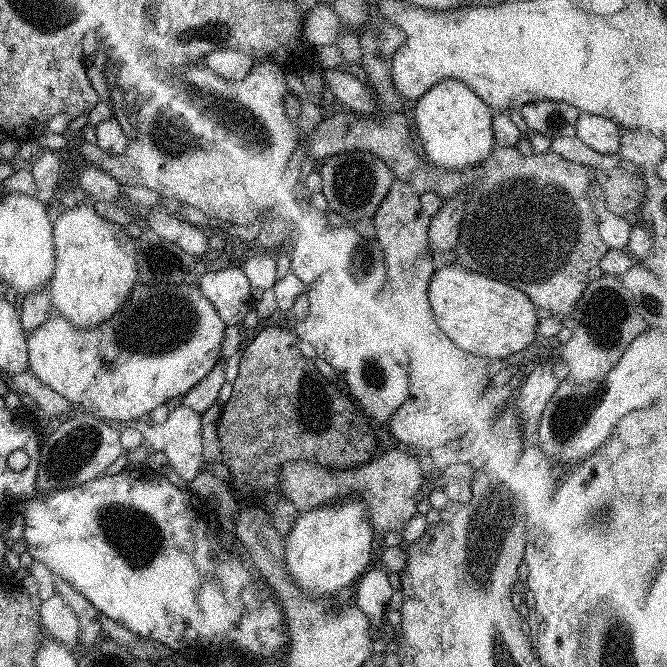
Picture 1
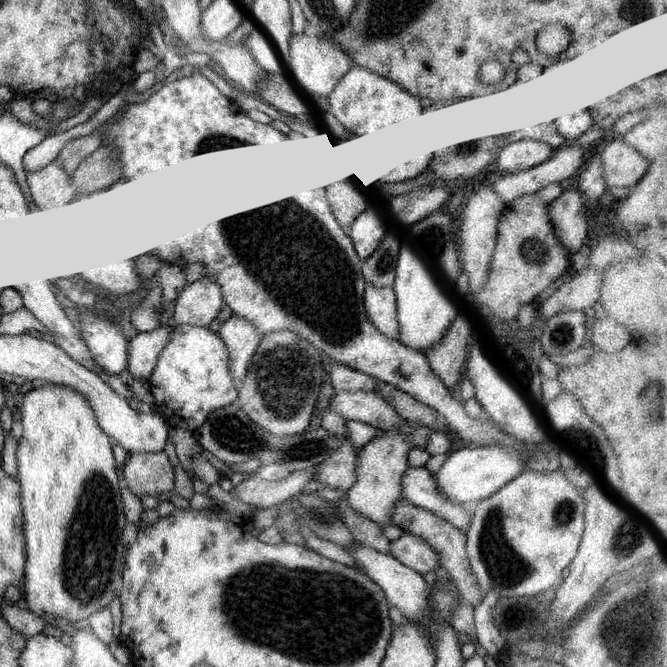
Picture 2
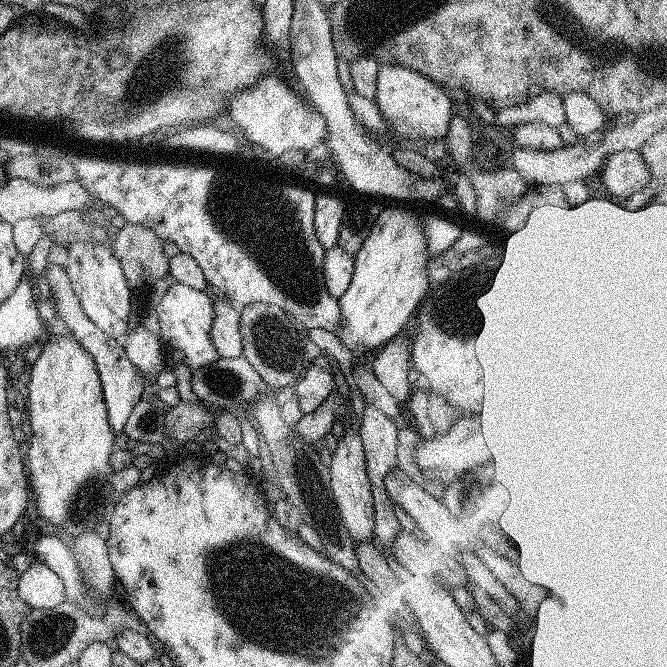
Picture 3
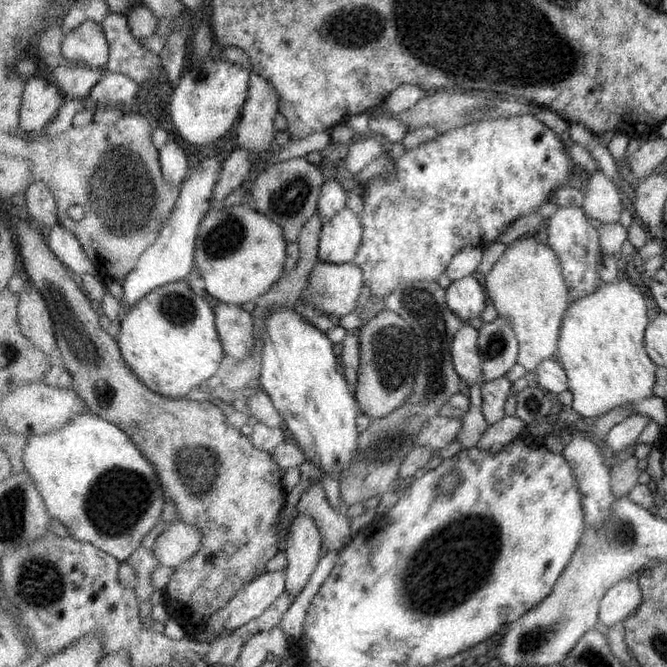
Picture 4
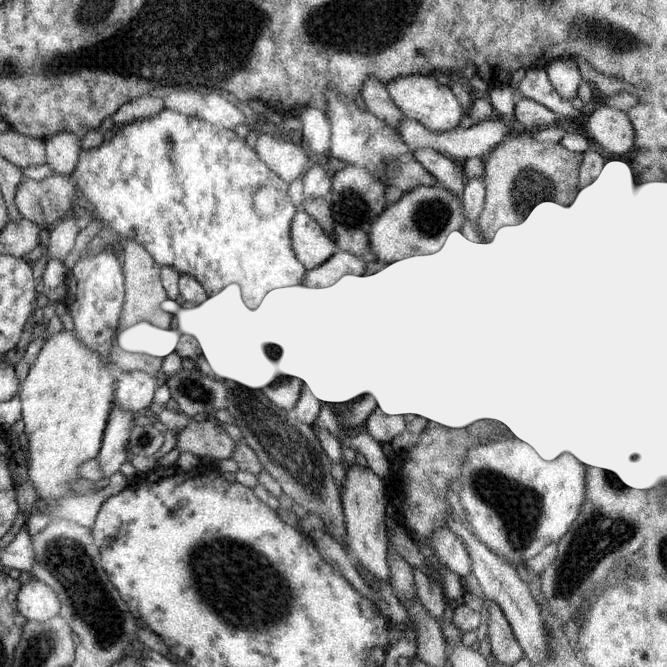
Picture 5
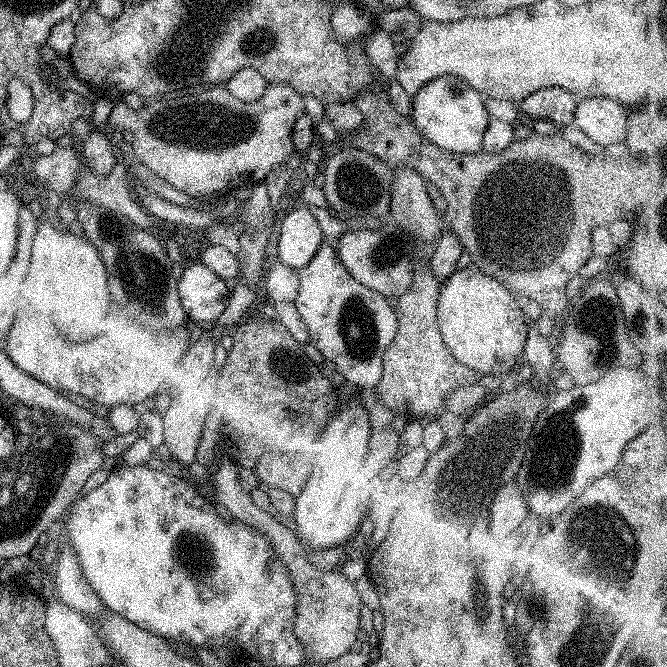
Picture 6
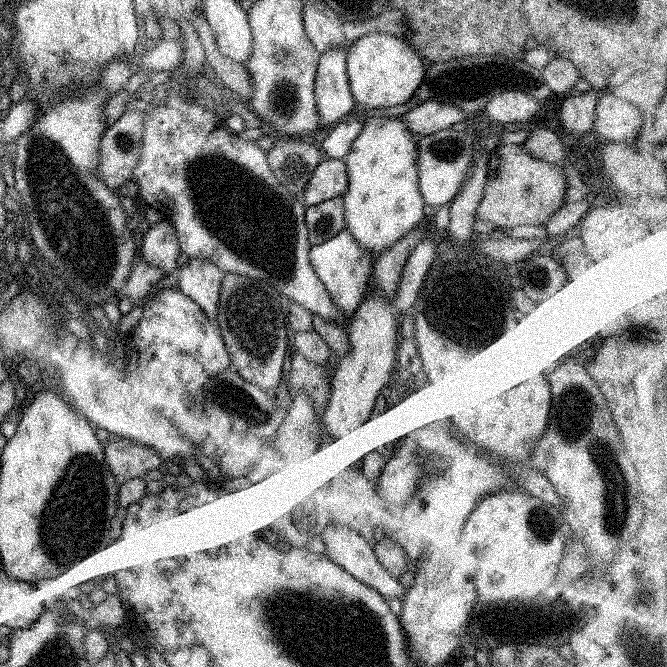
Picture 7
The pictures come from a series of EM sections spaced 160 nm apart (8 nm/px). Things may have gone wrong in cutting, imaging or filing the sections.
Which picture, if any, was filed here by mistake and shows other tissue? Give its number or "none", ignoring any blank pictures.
none

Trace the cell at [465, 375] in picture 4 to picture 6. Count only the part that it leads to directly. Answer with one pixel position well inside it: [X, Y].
[183, 423]

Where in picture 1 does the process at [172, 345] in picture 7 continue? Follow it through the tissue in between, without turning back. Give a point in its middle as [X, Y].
[231, 290]

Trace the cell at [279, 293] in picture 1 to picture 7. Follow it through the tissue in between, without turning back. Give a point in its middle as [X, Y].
[345, 270]

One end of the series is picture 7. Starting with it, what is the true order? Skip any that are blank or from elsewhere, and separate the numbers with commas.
7, 2, 3, 5, 4, 6, 1

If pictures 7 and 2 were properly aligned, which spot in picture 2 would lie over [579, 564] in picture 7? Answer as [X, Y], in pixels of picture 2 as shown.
[588, 564]

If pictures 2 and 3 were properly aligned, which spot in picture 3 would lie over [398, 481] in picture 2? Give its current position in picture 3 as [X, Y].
[361, 459]

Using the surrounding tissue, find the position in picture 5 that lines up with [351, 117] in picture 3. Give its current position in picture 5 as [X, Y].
[344, 106]

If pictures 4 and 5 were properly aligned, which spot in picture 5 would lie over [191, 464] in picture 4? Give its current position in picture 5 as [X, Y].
[461, 460]

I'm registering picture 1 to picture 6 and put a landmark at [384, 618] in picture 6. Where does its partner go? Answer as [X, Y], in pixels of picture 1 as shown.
[407, 629]

